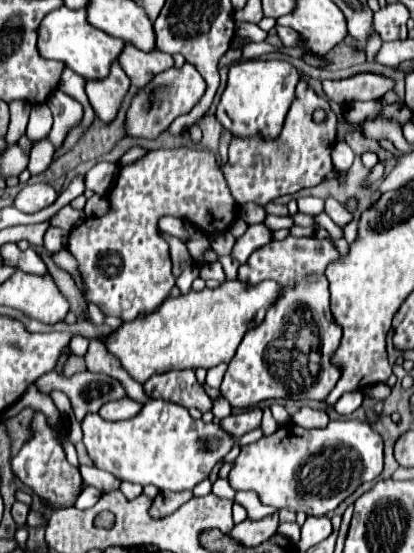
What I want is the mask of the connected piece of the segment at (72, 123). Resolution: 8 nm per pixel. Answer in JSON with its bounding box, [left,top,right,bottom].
[46,91,82,147]

